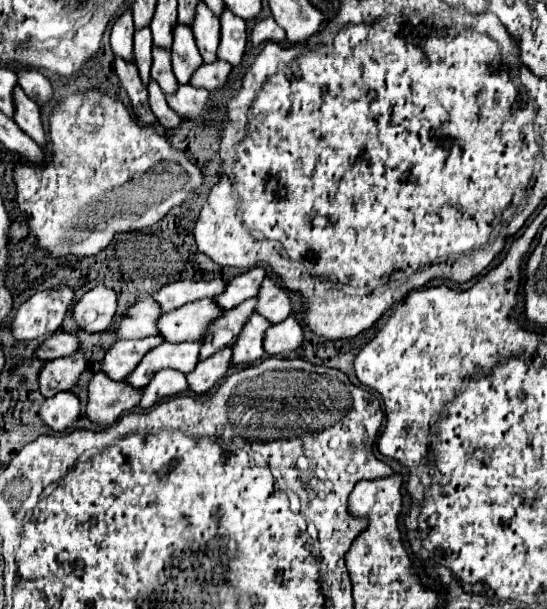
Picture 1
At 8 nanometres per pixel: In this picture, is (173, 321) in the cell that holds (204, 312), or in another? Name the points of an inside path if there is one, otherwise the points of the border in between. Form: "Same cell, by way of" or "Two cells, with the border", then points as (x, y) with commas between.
Same cell, by way of (185, 317)

